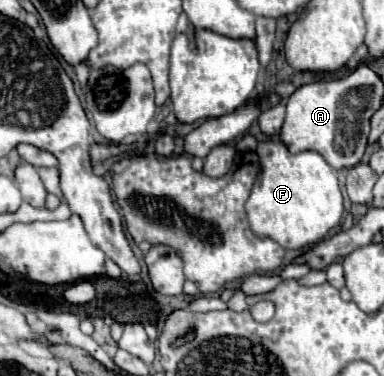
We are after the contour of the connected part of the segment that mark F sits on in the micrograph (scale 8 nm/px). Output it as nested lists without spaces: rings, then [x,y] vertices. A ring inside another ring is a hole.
[[[272,138],[272,140],[260,142],[256,148],[256,154],[260,160],[260,176],[258,176],[258,182],[254,182],[254,188],[246,202],[246,212],[248,212],[250,228],[258,238],[270,238],[280,246],[284,246],[286,250],[302,250],[322,242],[328,236],[328,232],[340,226],[342,212],[344,212],[342,190],[338,186],[336,170],[330,168],[318,152],[290,154],[278,138]]]

